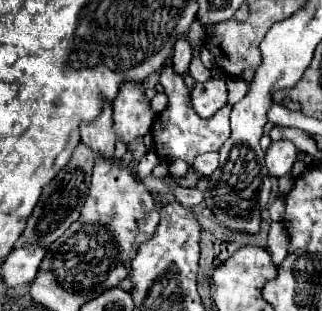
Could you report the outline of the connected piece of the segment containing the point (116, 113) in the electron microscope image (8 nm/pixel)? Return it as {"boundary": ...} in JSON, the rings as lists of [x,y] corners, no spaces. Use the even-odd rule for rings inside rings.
{"boundary":[[[123,83],[119,87],[117,97],[113,99],[113,129],[117,139],[123,139],[125,143],[133,141],[135,137],[143,137],[151,131],[155,119],[155,111],[151,109],[151,101],[145,97],[141,83]]]}

